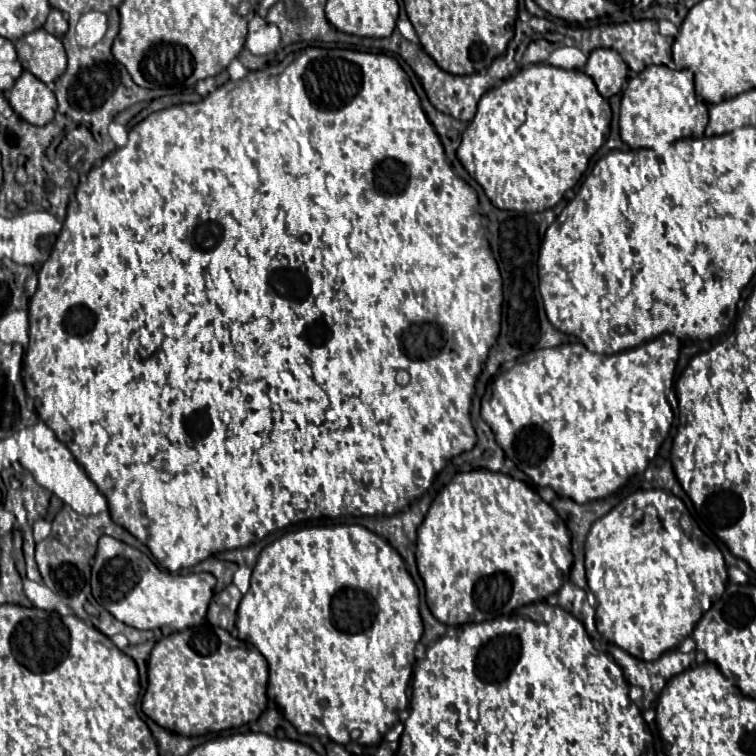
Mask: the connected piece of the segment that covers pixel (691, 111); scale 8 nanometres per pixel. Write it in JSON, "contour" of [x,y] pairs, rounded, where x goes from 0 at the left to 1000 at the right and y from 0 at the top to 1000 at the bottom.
{"contour":[[[857,87],[831,108],[823,123],[819,168],[820,183],[833,198],[857,196],[870,209],[878,209],[878,204],[886,201],[886,193],[899,183],[931,180],[931,169],[937,164],[937,140],[921,132],[917,103],[915,94],[910,91]]]}

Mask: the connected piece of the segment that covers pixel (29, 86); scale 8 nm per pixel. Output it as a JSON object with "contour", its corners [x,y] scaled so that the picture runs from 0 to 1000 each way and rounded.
{"contour":[[[29,95],[11,124],[16,146],[45,167],[63,164],[74,151],[74,130],[69,119],[40,95]]]}

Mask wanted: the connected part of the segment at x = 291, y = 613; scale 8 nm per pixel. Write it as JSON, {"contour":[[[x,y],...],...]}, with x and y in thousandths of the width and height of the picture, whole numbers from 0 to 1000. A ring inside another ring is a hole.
{"contour":[[[447,693],[447,696],[410,696],[397,698],[392,704],[381,704],[365,717],[354,720],[336,749],[331,780],[317,794],[315,815],[312,815],[312,831],[315,844],[339,854],[344,865],[352,870],[357,884],[357,899],[354,899],[354,923],[365,929],[370,944],[397,968],[397,971],[413,971],[413,974],[431,974],[442,979],[444,984],[460,984],[466,979],[466,968],[474,968],[471,981],[481,987],[503,984],[508,971],[529,952],[529,942],[540,934],[540,905],[545,897],[548,884],[548,857],[561,836],[558,817],[554,807],[554,784],[545,762],[534,751],[534,741],[529,733],[503,709],[484,701],[474,693]]]}

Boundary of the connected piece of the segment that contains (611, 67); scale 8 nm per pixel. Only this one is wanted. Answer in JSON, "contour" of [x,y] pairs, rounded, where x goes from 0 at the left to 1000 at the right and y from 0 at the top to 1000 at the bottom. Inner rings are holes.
{"contour":[[[804,63],[783,66],[772,95],[786,106],[794,127],[799,130],[817,124],[831,103],[831,87],[825,85],[815,66]]]}

